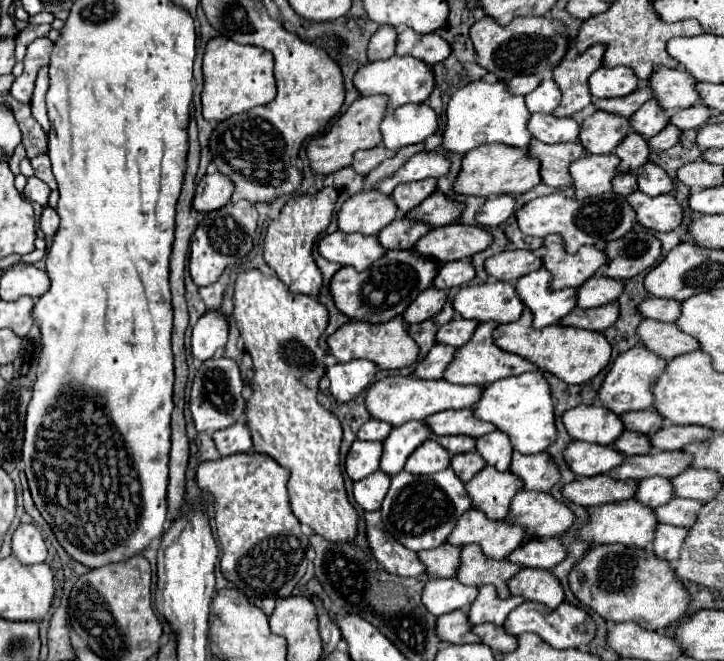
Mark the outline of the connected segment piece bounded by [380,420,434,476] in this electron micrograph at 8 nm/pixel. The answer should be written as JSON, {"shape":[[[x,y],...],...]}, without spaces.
{"shape":[[[406,422],[402,426],[396,426],[390,436],[384,440],[384,454],[380,460],[380,468],[394,476],[396,472],[404,470],[404,464],[408,456],[426,440],[434,438],[432,430],[426,426],[426,422]]]}

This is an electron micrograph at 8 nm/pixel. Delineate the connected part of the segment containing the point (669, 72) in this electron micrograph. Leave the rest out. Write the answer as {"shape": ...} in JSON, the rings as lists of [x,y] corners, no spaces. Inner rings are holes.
{"shape":[[[656,66],[650,86],[654,90],[654,98],[668,112],[688,108],[690,104],[700,104],[700,96],[696,96],[696,80],[692,80],[692,76],[684,70]]]}

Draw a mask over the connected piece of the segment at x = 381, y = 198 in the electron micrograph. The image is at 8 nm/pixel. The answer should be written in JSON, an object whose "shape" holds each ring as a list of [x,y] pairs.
{"shape":[[[368,190],[350,196],[338,212],[338,228],[342,232],[378,234],[398,216],[398,206],[390,196]]]}

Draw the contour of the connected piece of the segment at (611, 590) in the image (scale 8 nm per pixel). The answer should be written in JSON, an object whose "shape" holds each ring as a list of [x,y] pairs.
{"shape":[[[602,544],[594,546],[570,572],[570,588],[574,596],[594,612],[598,612],[608,622],[636,622],[648,630],[664,630],[684,618],[690,606],[690,592],[688,588],[676,580],[672,572],[672,564],[666,560],[656,560],[652,550],[646,548],[624,548],[622,544]]]}

